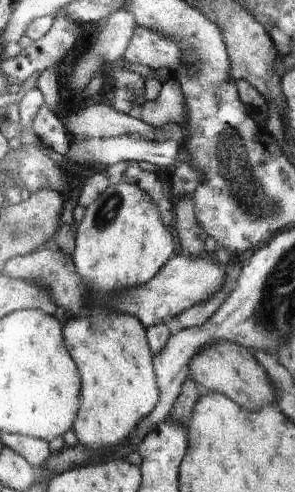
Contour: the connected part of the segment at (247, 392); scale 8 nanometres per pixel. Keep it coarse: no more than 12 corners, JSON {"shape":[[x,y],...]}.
{"shape":[[216,341],[189,362],[203,391],[251,411],[275,402],[252,351]]}

